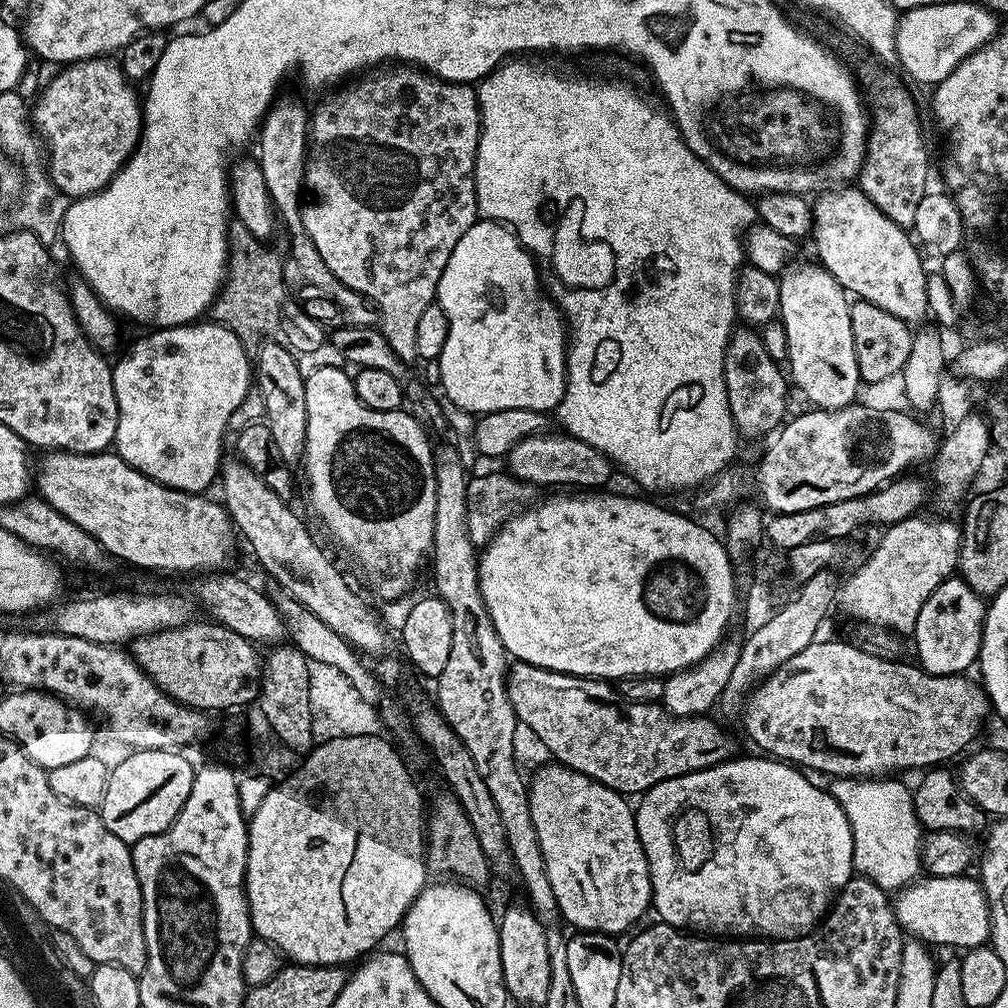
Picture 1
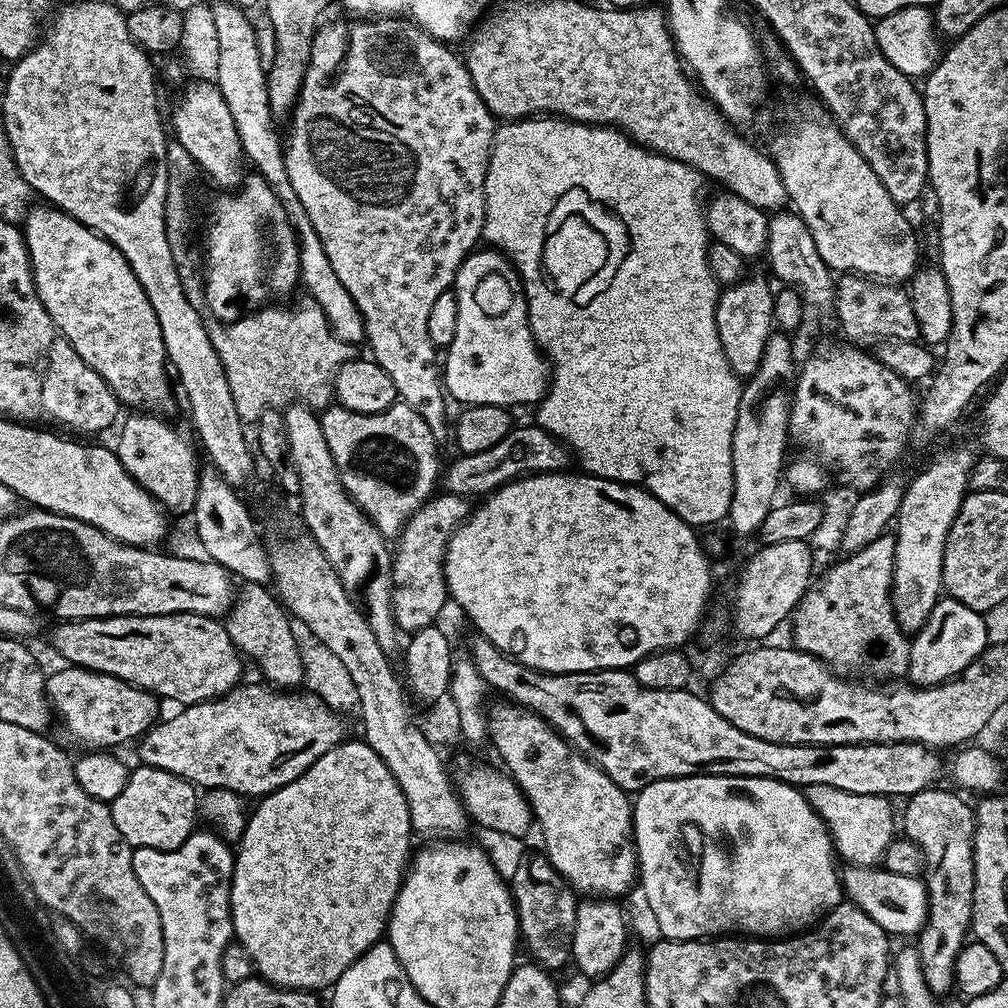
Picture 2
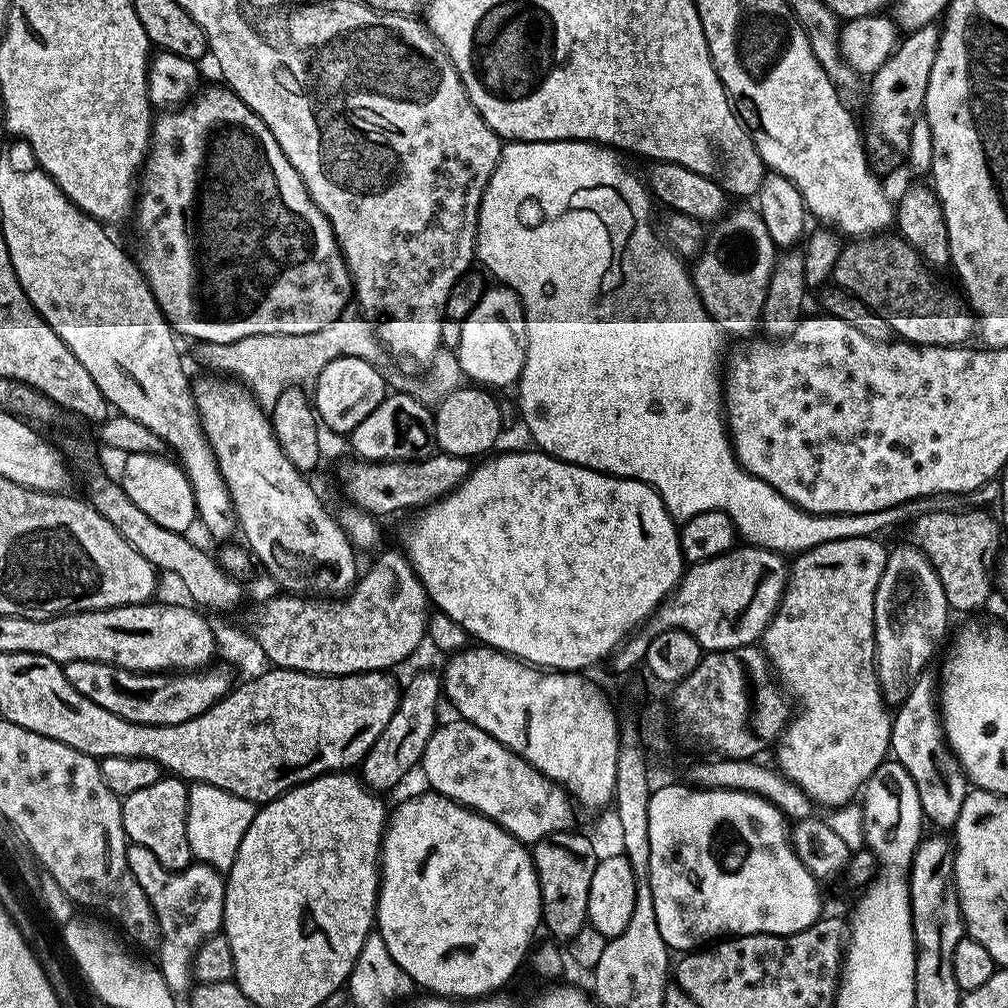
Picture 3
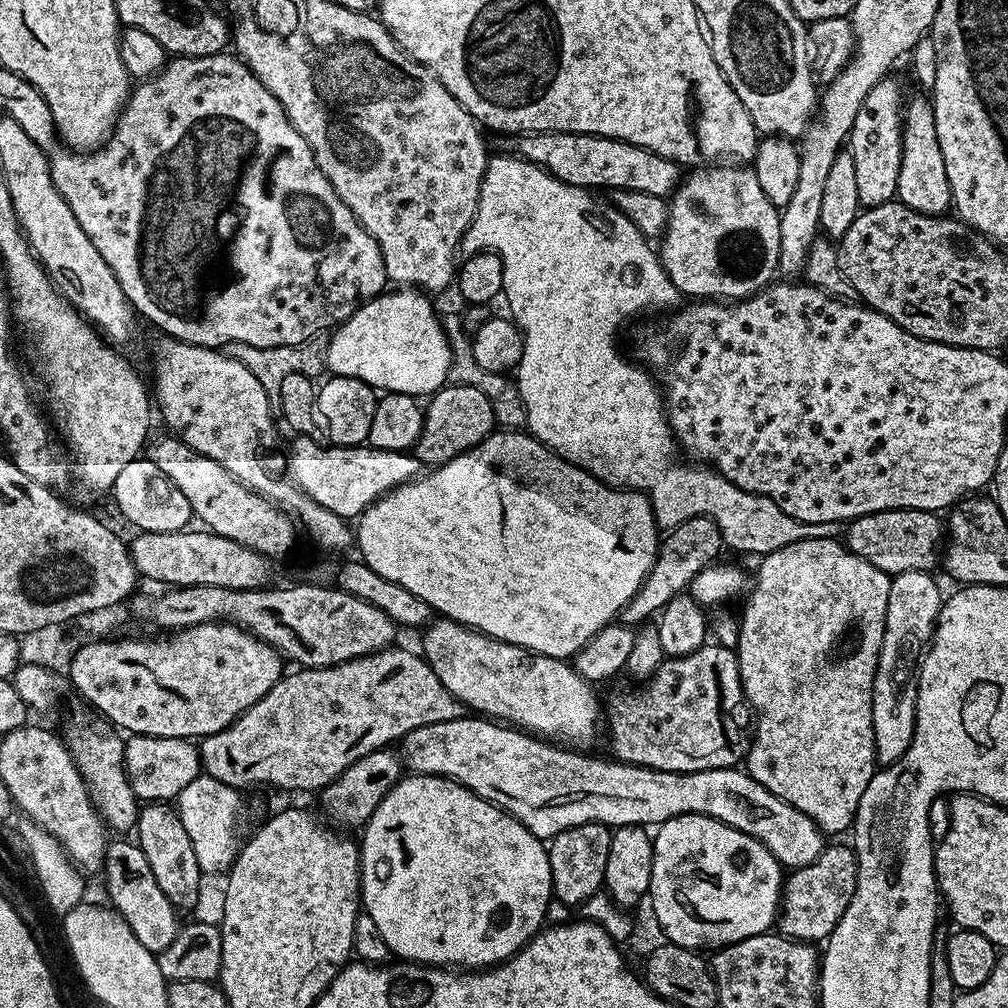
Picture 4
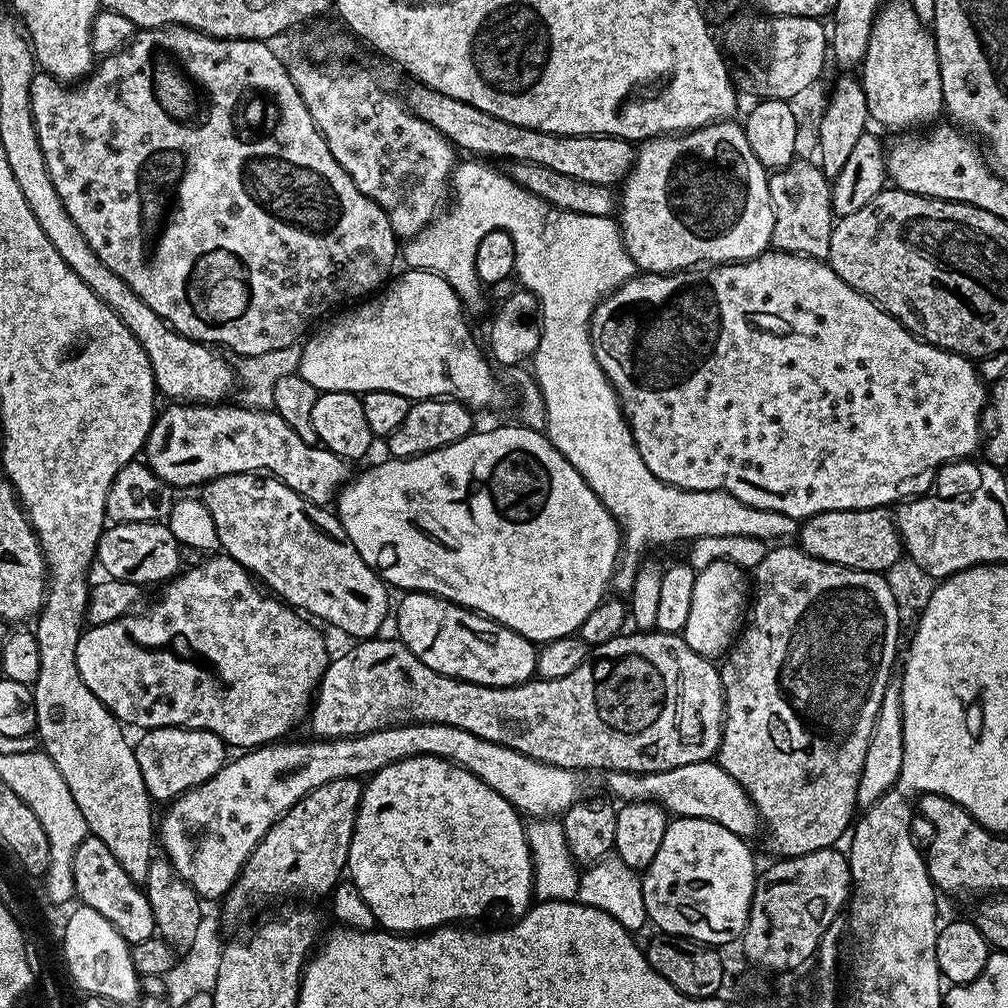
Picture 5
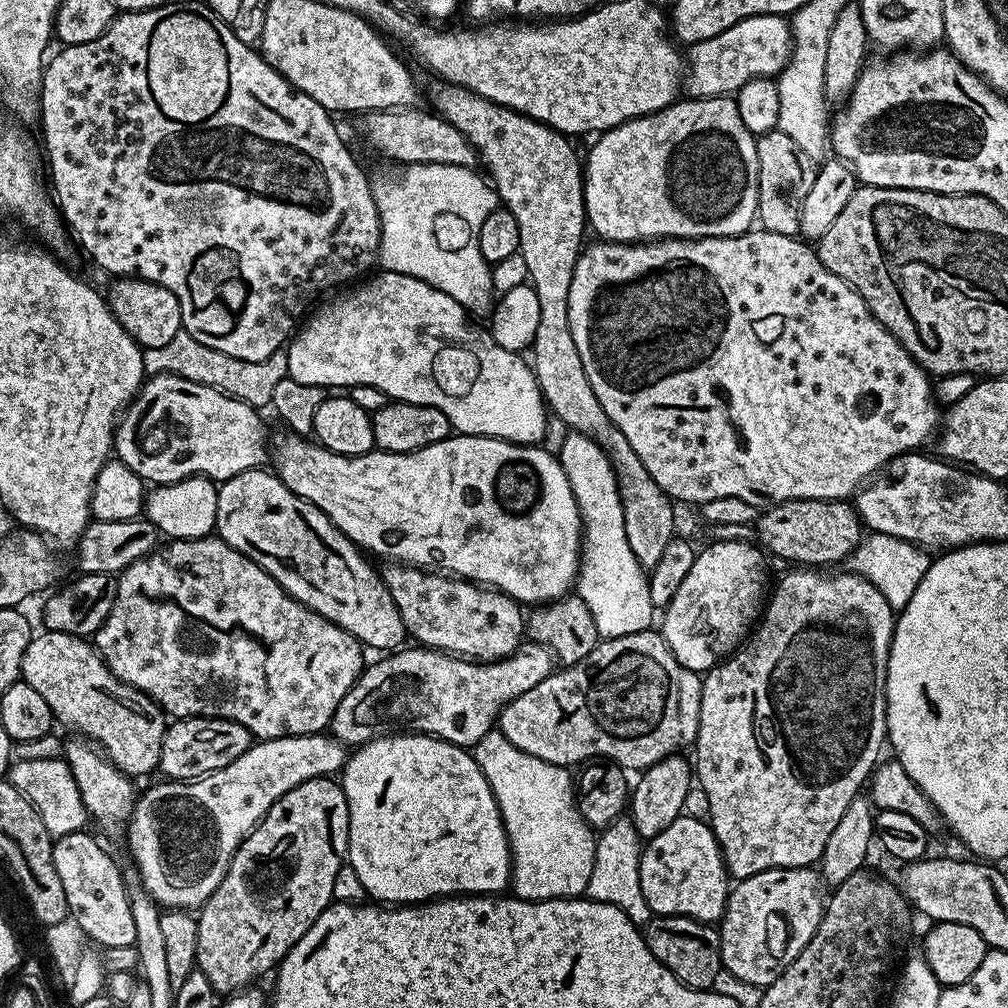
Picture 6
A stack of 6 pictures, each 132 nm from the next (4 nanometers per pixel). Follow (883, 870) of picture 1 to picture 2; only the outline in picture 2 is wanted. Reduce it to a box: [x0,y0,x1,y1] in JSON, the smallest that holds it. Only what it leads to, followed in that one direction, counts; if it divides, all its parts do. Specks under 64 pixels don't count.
[803,786,898,868]

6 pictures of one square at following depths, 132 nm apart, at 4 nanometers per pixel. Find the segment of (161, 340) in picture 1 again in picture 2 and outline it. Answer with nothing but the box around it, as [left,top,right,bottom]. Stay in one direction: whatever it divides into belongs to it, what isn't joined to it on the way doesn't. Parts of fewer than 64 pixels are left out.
[114,414,202,514]

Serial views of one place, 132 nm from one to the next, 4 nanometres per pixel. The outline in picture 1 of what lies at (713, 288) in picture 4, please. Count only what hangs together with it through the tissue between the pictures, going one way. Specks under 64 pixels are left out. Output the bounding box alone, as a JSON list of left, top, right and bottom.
[724,326,790,437]

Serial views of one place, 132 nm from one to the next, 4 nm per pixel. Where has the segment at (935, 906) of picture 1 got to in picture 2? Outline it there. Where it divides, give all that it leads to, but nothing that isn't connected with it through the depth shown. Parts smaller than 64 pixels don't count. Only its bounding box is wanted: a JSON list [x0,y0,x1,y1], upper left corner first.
[842,864,928,937]

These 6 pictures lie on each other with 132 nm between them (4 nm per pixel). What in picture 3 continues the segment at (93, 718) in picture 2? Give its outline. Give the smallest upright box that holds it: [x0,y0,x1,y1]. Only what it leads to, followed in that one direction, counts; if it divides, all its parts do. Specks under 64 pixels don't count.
[63,660,234,724]

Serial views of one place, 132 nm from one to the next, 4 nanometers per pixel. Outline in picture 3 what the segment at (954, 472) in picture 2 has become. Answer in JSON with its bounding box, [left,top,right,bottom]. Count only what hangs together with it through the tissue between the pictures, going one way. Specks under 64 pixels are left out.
[874,543,950,706]

